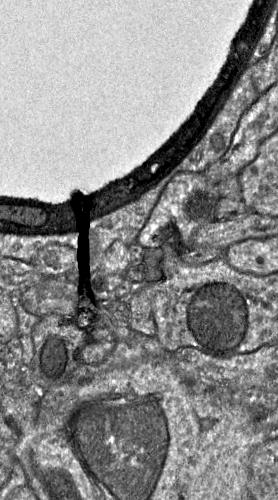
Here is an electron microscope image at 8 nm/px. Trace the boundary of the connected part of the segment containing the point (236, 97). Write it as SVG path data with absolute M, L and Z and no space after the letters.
M248 67L199 143L190 152L190 154L163 180L168 177L174 177L179 173L203 173L208 166L218 161L229 149L241 117L256 102L259 96L260 94L254 86Z

